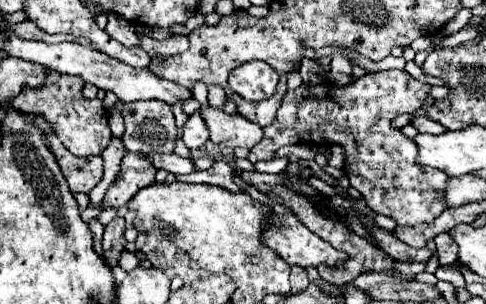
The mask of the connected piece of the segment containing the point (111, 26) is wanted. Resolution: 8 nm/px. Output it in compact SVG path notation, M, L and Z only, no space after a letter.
M108 15L108 27L106 27L106 33L116 39L118 43L122 43L124 47L140 47L140 41L134 33L134 25L124 21L122 17L116 17L116 15Z

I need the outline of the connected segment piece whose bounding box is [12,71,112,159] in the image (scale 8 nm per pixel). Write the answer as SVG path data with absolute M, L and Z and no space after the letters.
M48 71L46 81L40 87L24 87L22 93L12 101L16 109L22 109L22 113L44 117L44 121L50 123L52 131L58 135L62 145L80 159L90 155L102 155L112 137L108 127L110 119L108 111L104 109L100 99L90 99L90 101L84 99L82 87L84 87L82 77Z

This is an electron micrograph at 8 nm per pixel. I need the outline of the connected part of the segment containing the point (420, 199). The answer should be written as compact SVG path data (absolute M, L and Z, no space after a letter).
M378 71L368 73L362 79L356 79L356 83L348 87L334 87L332 83L326 85L300 85L294 91L288 91L280 109L278 109L278 123L272 123L270 127L263 129L263 138L250 149L250 161L272 161L276 151L284 145L296 145L296 143L310 143L312 145L342 145L346 151L346 165L344 171L348 175L350 185L364 195L366 205L390 219L396 221L396 225L418 225L424 221L432 221L436 213L442 213L446 209L444 201L440 201L440 189L444 187L444 181L448 179L446 173L440 173L438 169L424 169L422 165L416 165L416 143L402 135L398 129L390 127L390 121L402 113L414 113L418 107L426 103L426 97L430 95L430 85L420 83L412 79L406 71Z

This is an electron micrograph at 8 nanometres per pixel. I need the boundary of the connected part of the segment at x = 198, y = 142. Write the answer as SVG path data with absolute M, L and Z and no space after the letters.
M200 113L190 115L190 119L186 121L182 141L188 149L200 149L208 141L208 129L206 129L204 119L200 117Z

